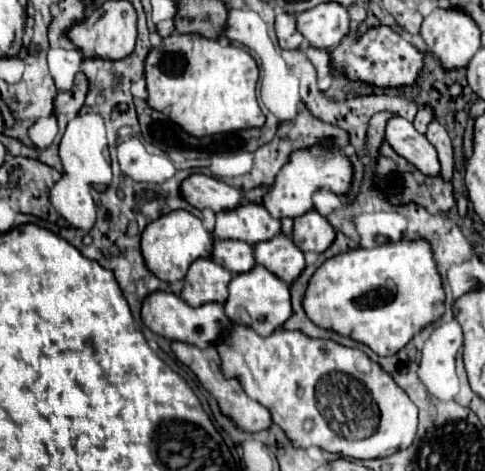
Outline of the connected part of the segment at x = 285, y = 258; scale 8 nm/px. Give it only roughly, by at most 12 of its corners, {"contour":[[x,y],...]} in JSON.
{"contour":[[283,234],[257,242],[257,264],[287,284],[305,268],[303,252]]}

